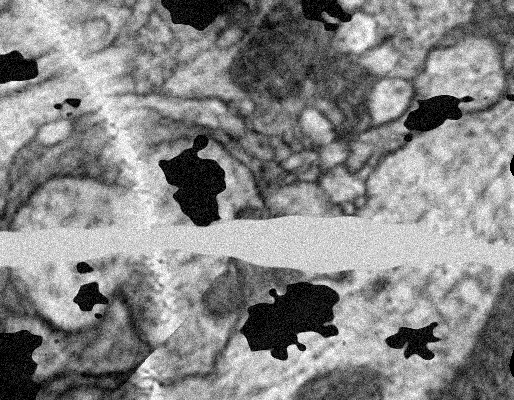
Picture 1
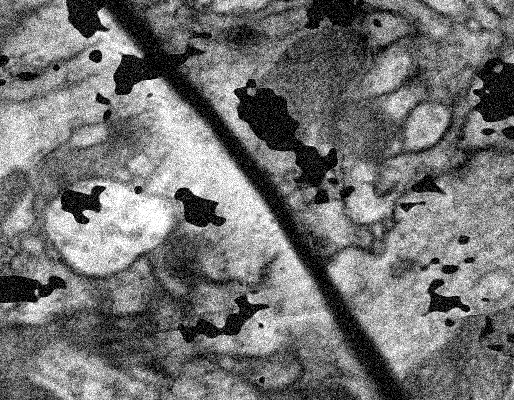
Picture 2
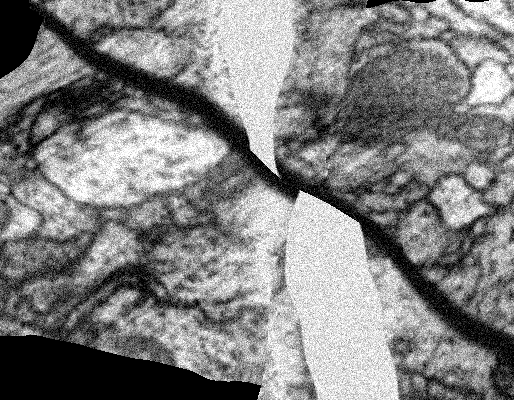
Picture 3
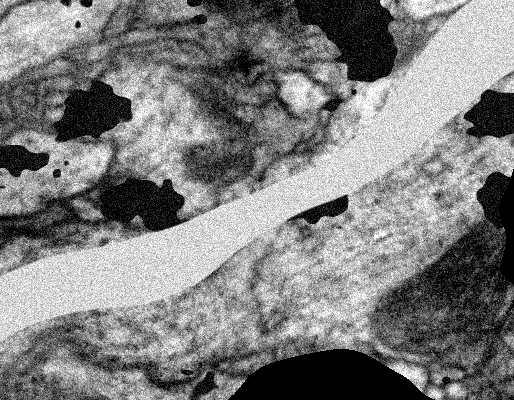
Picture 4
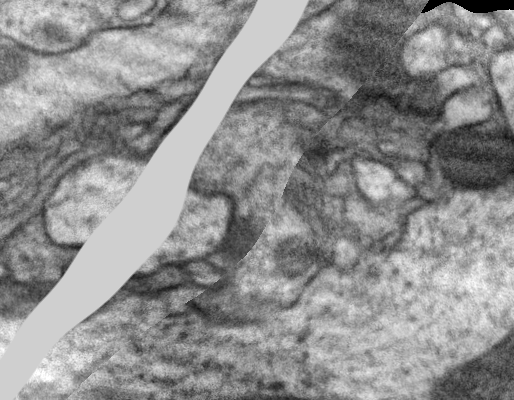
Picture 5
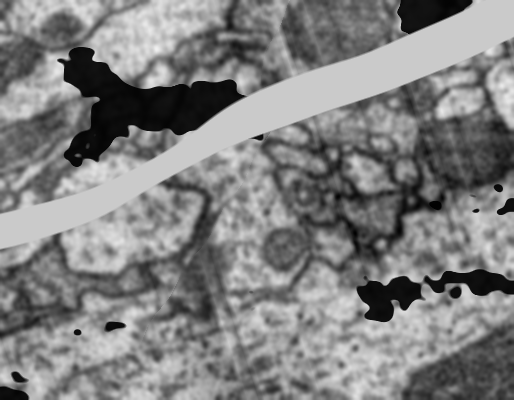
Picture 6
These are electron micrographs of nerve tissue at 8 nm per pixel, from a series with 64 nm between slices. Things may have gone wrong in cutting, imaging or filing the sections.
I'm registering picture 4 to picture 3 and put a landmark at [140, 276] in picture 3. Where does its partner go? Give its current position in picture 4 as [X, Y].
[79, 331]

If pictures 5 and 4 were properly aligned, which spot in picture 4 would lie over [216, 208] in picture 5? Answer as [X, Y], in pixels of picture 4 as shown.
[101, 151]

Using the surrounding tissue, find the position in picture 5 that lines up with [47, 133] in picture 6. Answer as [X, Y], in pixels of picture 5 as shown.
[51, 139]

